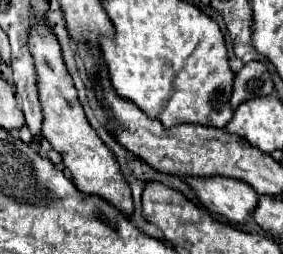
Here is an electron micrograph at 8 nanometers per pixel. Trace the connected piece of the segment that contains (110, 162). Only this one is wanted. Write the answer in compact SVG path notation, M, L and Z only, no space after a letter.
M31 16L31 34L29 34L29 48L35 58L37 68L37 86L39 86L39 100L43 108L43 136L51 142L51 146L63 156L65 168L71 172L77 190L85 196L99 196L107 204L111 204L121 214L133 214L133 198L129 182L123 178L121 168L117 164L115 154L101 142L97 132L91 128L83 106L77 98L77 90L73 86L71 76L67 74L61 48L57 38L51 34L45 22L35 20Z

